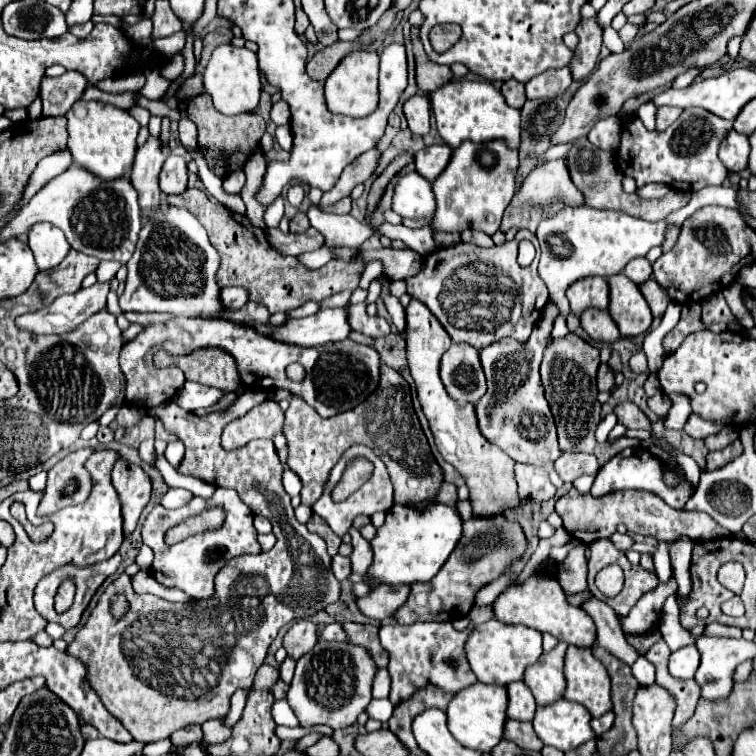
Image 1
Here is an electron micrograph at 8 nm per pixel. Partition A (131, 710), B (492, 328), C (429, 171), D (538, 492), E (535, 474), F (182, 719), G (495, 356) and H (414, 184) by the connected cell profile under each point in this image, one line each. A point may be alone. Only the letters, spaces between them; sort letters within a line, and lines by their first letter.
A F
B
C
D E
G
H

